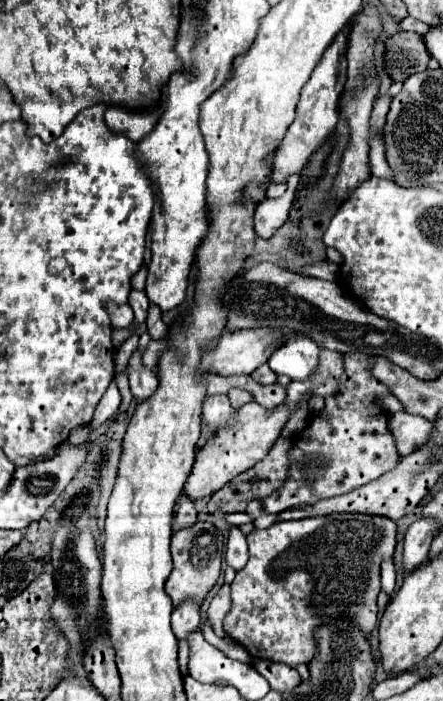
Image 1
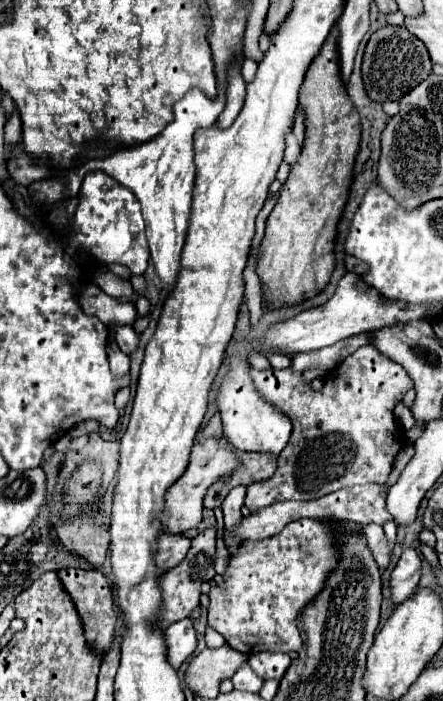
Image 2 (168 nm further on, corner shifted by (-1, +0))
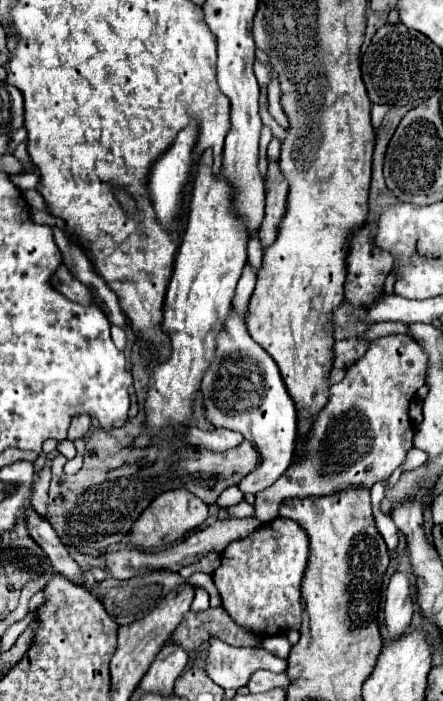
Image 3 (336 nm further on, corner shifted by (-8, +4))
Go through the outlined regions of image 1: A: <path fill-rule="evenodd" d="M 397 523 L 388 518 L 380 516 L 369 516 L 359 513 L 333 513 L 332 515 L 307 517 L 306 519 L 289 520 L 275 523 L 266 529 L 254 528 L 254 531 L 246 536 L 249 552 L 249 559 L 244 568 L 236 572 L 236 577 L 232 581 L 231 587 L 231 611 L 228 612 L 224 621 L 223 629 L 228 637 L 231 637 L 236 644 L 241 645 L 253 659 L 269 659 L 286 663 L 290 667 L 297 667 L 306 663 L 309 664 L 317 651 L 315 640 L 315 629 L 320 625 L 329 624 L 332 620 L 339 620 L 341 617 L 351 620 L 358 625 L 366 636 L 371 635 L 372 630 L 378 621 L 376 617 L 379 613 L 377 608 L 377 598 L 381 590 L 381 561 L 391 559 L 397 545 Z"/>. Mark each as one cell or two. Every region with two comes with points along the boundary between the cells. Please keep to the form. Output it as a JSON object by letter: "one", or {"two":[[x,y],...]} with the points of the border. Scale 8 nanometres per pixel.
{"A":"one"}

